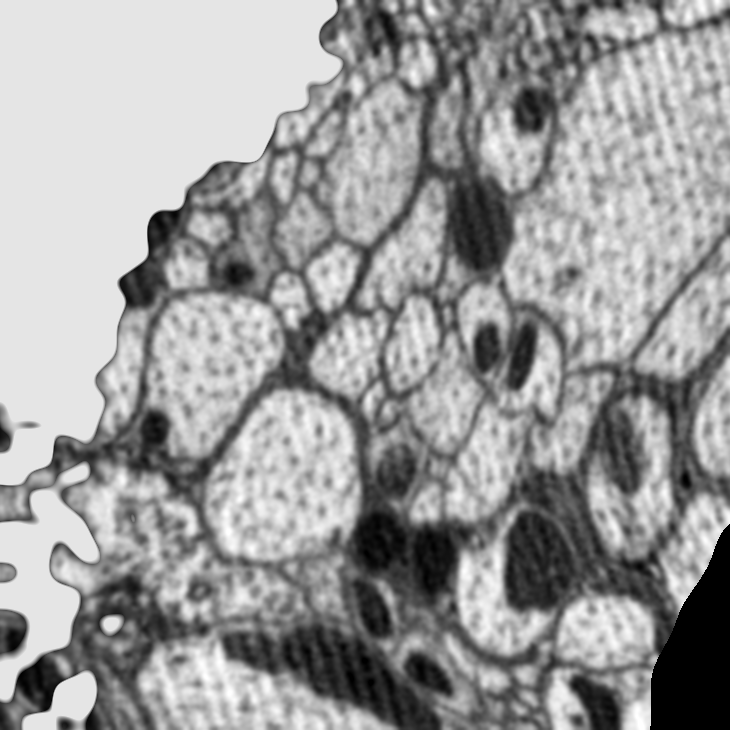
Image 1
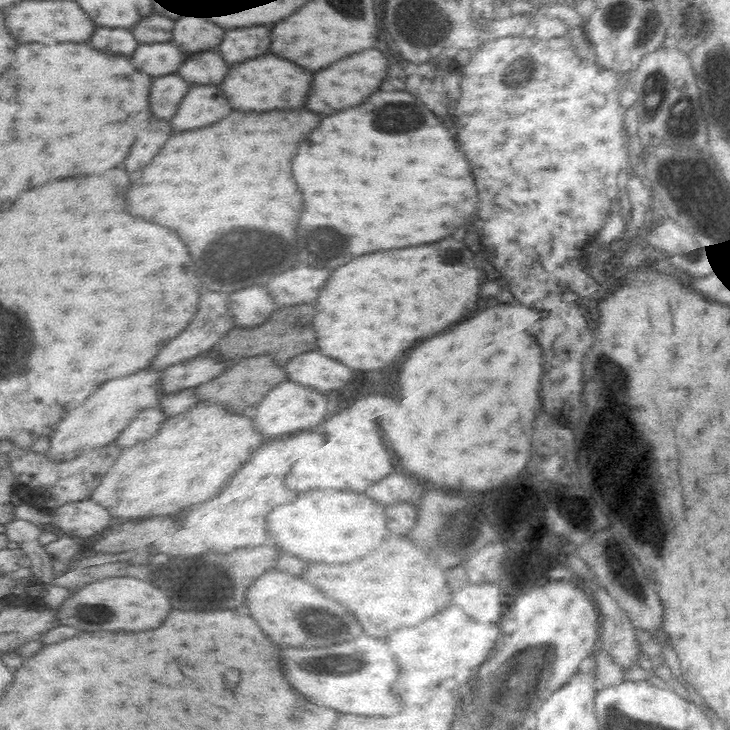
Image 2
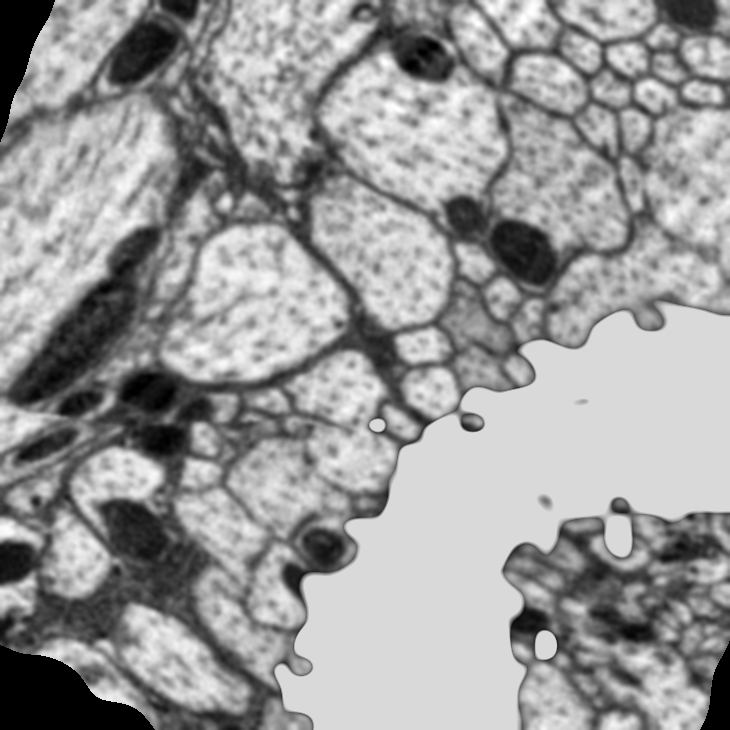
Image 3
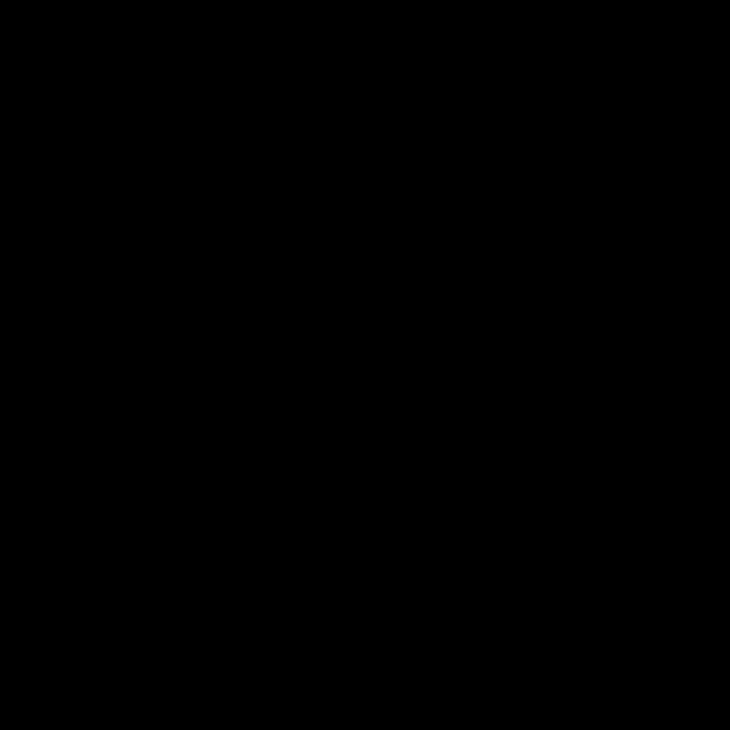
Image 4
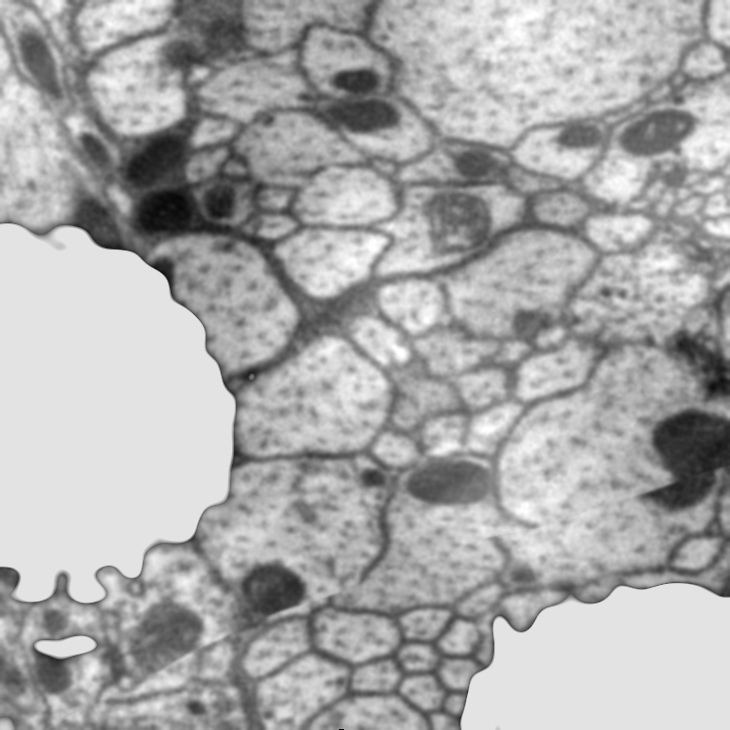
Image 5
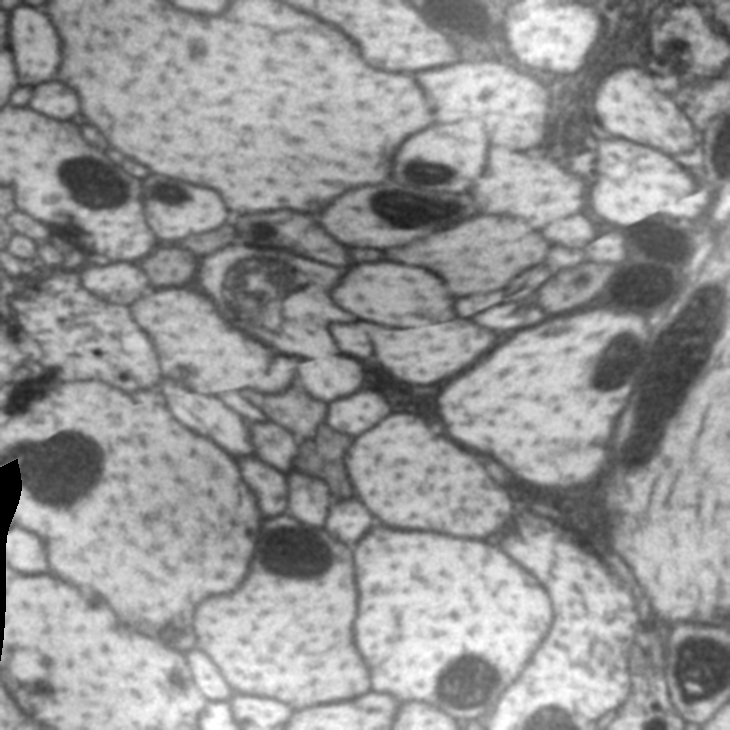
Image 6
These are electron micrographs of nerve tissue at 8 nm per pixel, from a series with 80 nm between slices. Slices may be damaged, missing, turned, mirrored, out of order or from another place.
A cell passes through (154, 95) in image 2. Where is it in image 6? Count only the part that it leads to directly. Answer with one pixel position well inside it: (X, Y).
(217, 727)

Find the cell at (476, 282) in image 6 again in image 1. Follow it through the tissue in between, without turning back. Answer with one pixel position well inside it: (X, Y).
(443, 409)

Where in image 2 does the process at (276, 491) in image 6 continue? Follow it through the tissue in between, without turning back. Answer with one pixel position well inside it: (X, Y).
(202, 336)

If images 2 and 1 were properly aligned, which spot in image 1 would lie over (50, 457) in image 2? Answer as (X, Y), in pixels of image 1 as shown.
(345, 47)

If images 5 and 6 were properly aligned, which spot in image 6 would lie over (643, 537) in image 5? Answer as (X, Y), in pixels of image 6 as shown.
(72, 542)

